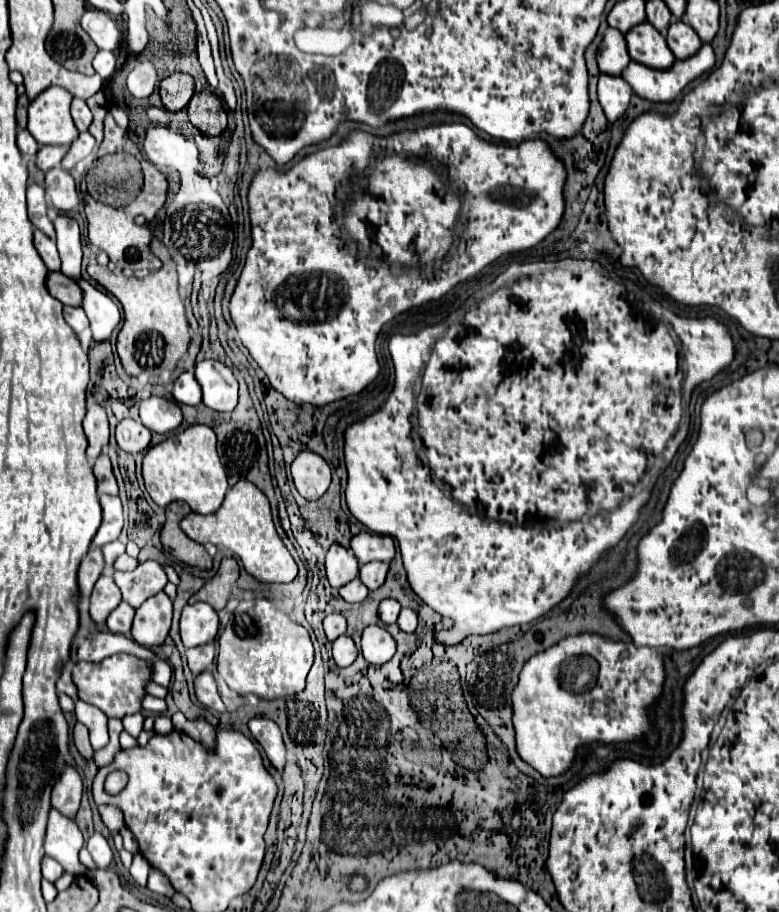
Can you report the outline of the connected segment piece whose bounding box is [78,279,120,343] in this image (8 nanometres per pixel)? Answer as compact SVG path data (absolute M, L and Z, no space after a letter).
M86 279L78 281L78 285L86 293L84 311L86 311L88 319L90 319L92 339L96 343L102 343L102 341L110 339L110 333L120 323L120 311L116 307L116 303L106 293L94 289L90 283L86 283Z

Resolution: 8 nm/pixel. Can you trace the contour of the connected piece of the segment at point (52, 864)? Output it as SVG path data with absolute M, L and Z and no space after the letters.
M44 857L42 859L42 875L44 875L44 879L54 883L62 875L62 865L58 861L54 861L52 857Z

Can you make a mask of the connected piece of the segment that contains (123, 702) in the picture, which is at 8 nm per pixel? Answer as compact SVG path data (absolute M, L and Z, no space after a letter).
M118 653L118 655L102 659L100 663L79 660L71 673L80 701L96 705L108 717L122 719L126 715L142 711L142 697L146 695L146 685L152 681L154 663L138 659L128 653Z

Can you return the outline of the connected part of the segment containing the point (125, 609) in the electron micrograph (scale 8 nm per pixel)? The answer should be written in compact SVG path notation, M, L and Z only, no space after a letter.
M124 601L108 615L108 629L112 633L120 633L120 635L130 635L130 625L132 625L132 617L134 617L134 609L130 605L126 605Z

